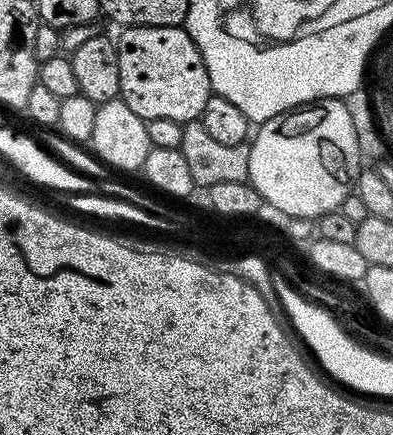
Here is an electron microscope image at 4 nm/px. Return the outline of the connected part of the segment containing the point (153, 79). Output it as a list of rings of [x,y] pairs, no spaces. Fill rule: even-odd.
[[[125,27],[118,32],[117,69],[121,69],[119,98],[149,120],[169,117],[169,121],[194,123],[202,116],[205,101],[213,94],[205,61],[183,27]]]

